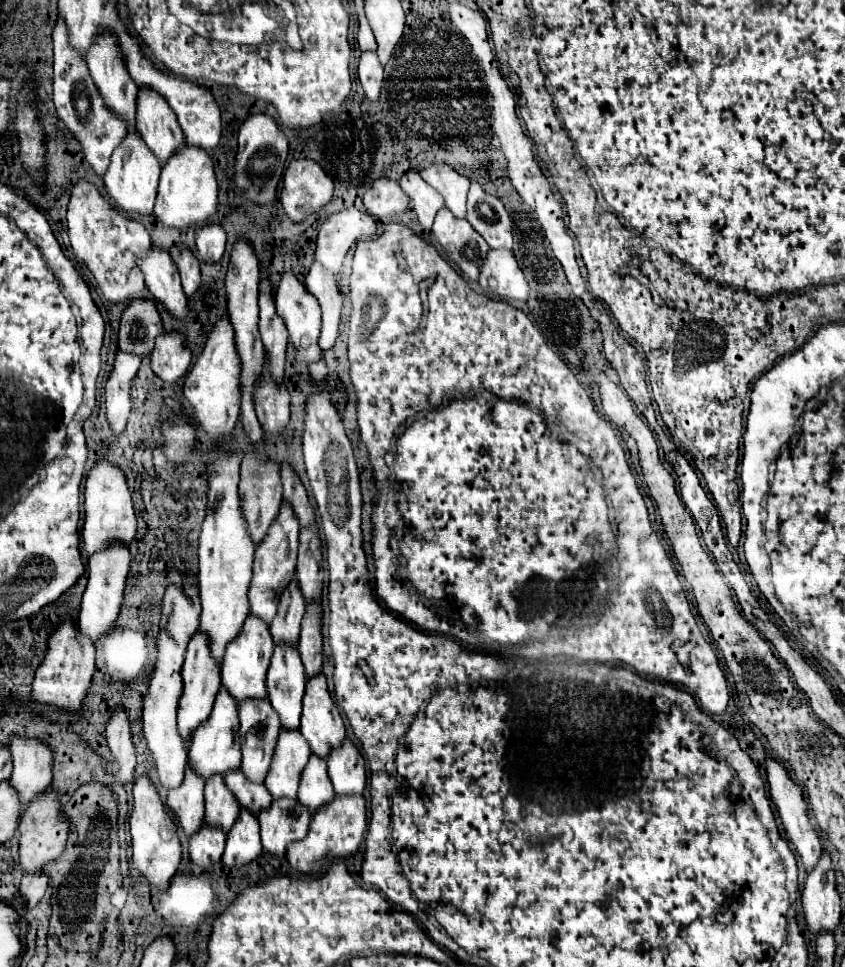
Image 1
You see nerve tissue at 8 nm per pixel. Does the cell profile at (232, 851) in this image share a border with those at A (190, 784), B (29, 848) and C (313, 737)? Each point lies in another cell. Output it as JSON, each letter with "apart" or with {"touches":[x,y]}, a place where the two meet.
{"A":"apart","B":"apart","C":"apart"}

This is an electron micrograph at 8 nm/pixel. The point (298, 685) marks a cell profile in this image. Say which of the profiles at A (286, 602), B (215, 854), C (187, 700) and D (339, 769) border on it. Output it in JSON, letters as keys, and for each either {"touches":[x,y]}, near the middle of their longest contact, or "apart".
{"A":{"touches":[286,644]},"B":"apart","C":"apart","D":"apart"}

